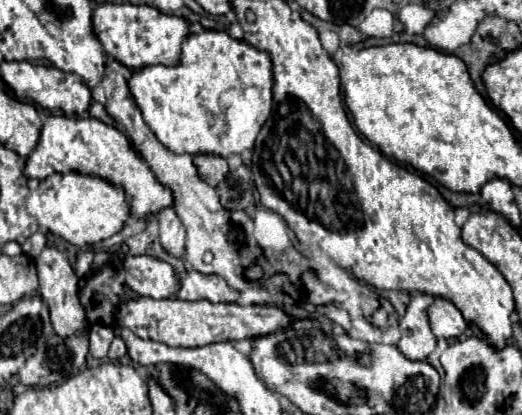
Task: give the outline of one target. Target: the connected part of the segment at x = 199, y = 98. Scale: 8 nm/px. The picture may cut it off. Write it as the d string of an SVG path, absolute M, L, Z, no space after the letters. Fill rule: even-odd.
M207 30L201 34L189 34L183 40L183 54L181 54L181 62L177 66L145 66L141 70L135 70L133 76L129 78L129 90L131 90L137 106L141 108L143 120L153 130L157 140L163 146L167 146L171 152L191 154L191 156L215 154L215 156L227 158L229 154L241 154L243 150L253 148L255 138L271 112L271 102L273 102L271 88L273 88L273 72L271 72L269 54L259 52L253 46L231 38L227 32L215 32L215 30ZM245 82L257 82L257 88L259 88L255 92L257 118L253 112L251 112L251 118L225 116L225 112L219 104L221 94L229 92L229 90L235 92L235 88L239 88Z

